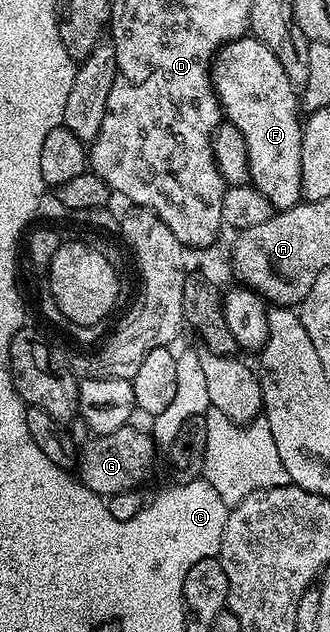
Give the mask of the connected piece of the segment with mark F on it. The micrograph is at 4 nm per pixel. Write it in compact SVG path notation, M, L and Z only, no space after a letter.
M245 37L217 50L211 72L223 118L233 123L246 141L251 186L258 188L277 212L296 206L302 199L304 129L298 91L286 77L286 69L265 43Z

